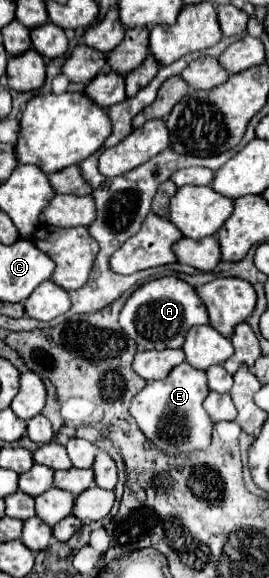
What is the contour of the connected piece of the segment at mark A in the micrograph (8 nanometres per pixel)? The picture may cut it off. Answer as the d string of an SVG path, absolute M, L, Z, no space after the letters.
M163 276L139 286L125 302L119 324L143 350L181 348L189 328L209 323L209 316L195 288L175 276Z

